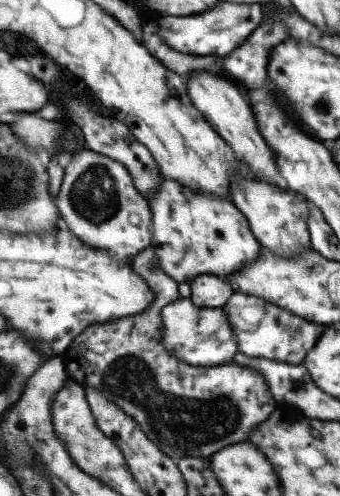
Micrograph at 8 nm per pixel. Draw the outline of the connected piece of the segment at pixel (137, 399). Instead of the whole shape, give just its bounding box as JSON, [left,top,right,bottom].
[63,246,278,462]

